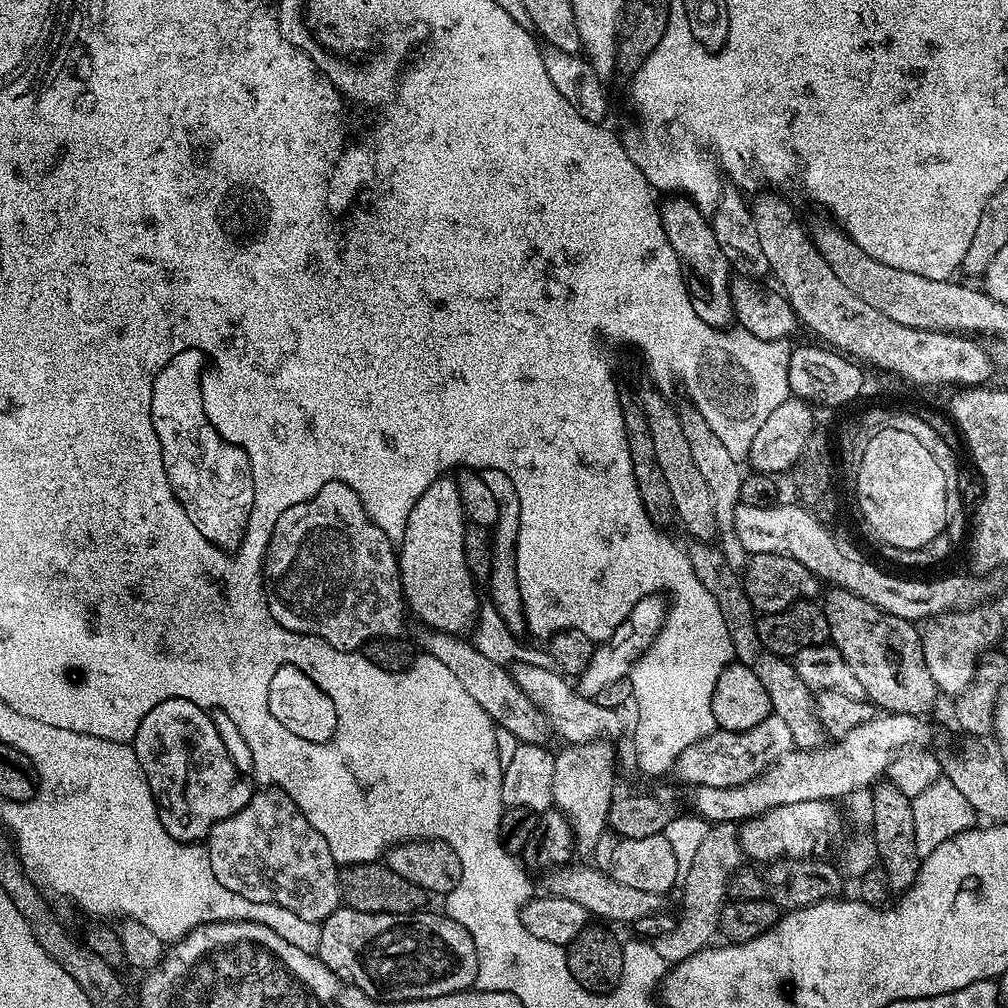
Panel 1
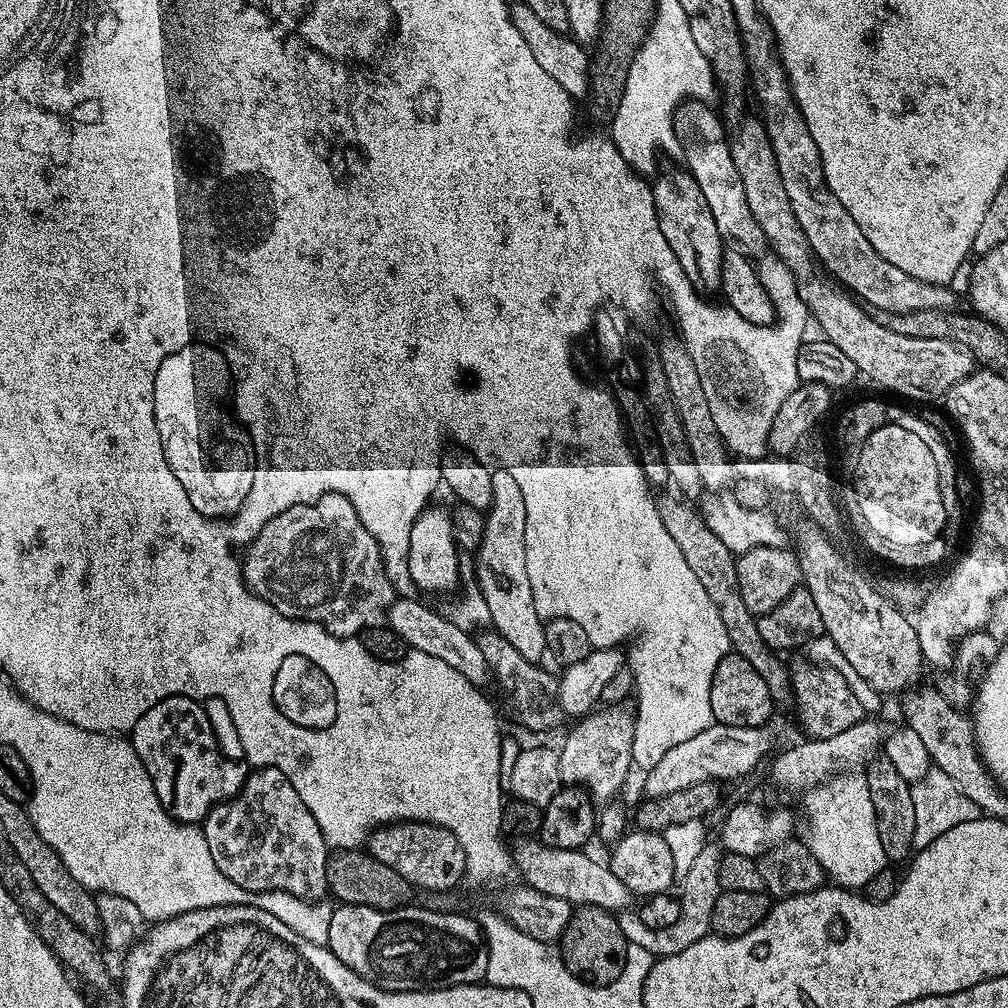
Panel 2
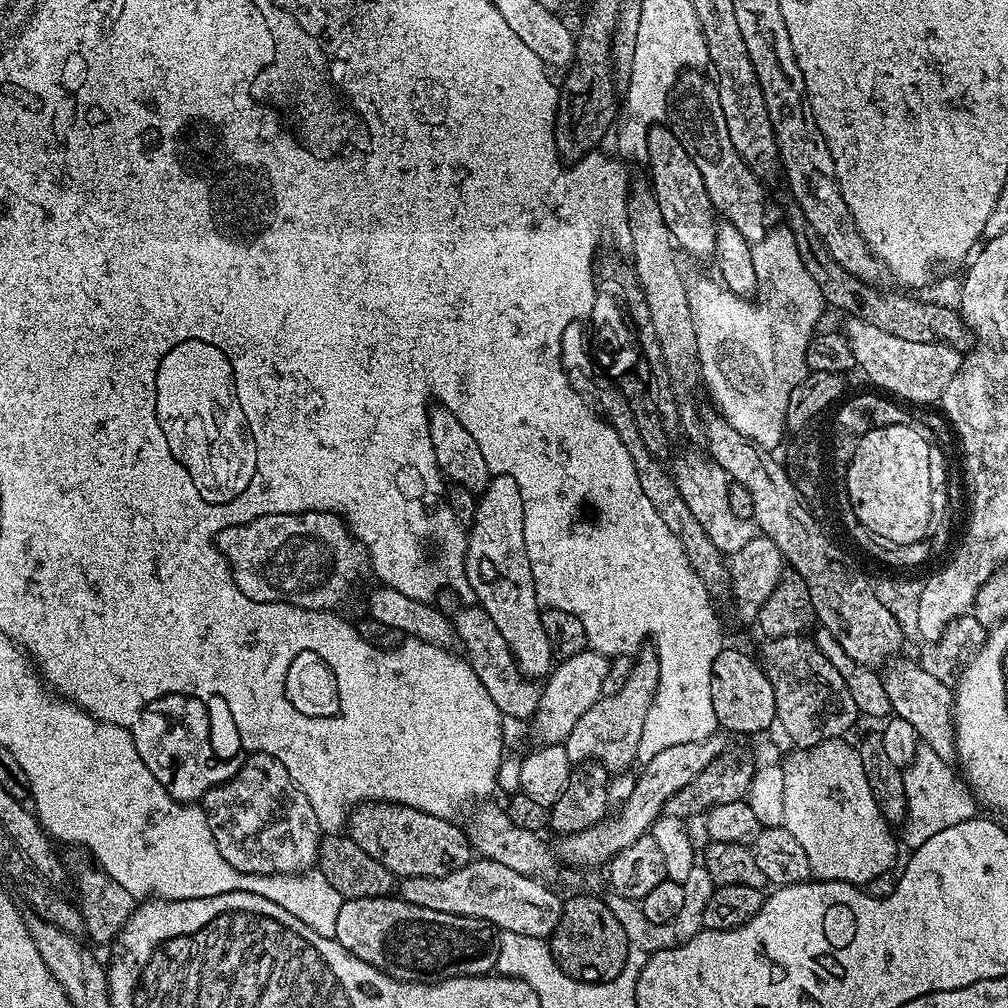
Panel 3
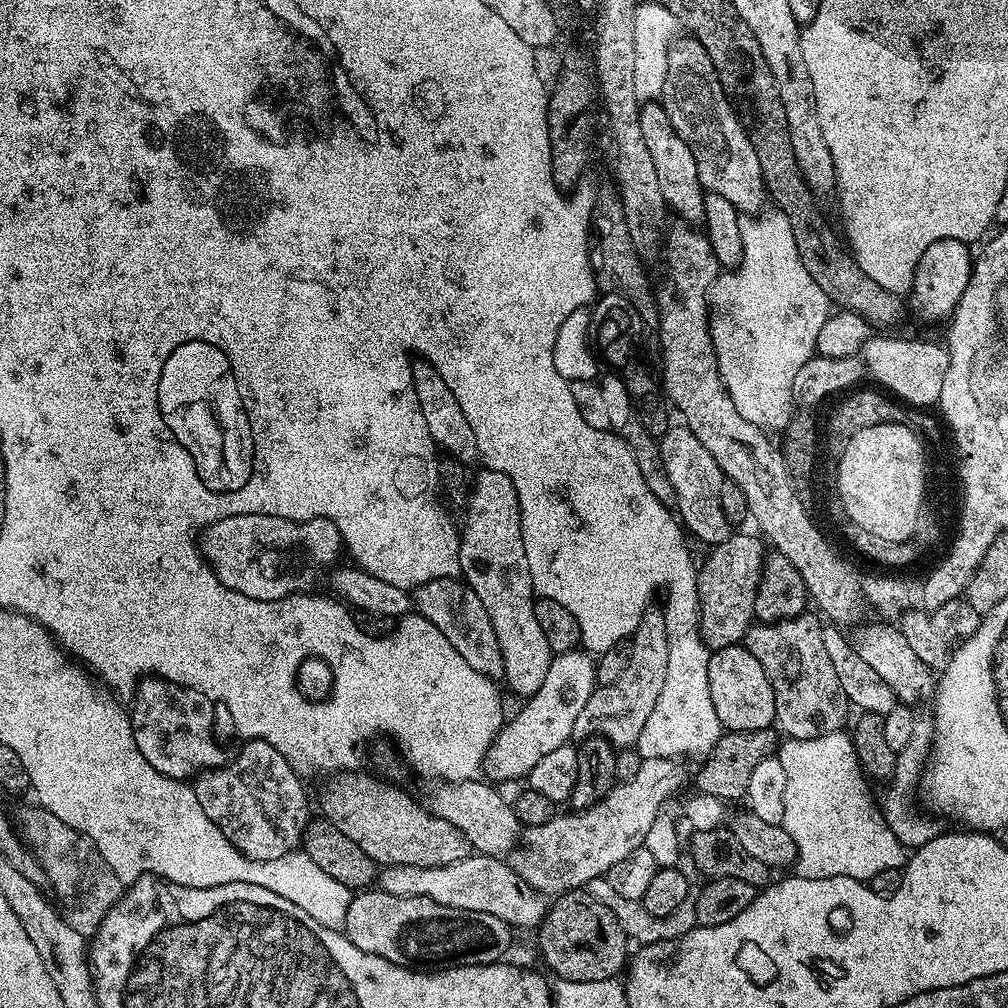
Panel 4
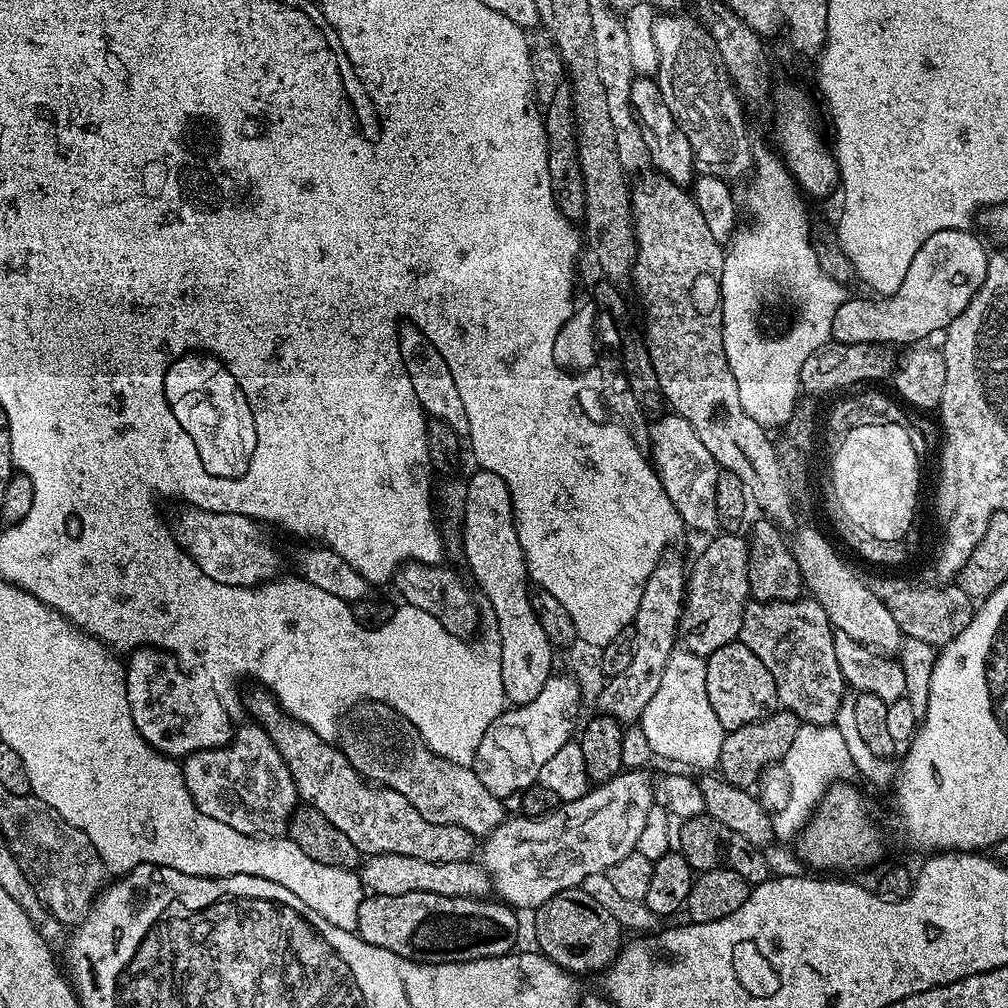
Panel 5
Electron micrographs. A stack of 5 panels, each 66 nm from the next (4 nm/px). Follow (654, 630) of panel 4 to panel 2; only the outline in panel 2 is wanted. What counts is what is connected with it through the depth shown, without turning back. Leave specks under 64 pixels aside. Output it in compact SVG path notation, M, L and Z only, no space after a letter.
M600 706L581 717L564 740L560 753L560 779L568 786L583 786L597 805L603 806L624 784L628 768L633 767L632 747L634 746L633 713L624 706Z

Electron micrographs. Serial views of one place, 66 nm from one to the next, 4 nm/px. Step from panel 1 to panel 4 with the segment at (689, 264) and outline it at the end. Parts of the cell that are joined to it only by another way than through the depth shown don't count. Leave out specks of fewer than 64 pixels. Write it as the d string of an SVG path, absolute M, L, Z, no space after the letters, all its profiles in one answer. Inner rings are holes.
M648 102L640 109L642 138L650 150L654 167L658 173L658 187L662 190L662 198L669 209L677 212L684 222L700 222L704 219L705 190L698 178L698 166L694 162L694 154L690 154L690 146L678 138L678 130L674 130L674 122L670 122L663 105ZM696 220L696 221L692 221Z

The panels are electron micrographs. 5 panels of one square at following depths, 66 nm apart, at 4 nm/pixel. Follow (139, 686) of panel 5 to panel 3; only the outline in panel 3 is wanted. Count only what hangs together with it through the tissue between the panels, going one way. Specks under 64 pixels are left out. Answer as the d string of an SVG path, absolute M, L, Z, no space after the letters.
M179 694L161 696L150 702L130 729L138 758L146 762L146 770L150 770L150 774L154 774L154 778L158 778L169 794L182 804L203 801L210 789L225 784L236 773L236 767L214 758L209 751L209 729L204 708Z

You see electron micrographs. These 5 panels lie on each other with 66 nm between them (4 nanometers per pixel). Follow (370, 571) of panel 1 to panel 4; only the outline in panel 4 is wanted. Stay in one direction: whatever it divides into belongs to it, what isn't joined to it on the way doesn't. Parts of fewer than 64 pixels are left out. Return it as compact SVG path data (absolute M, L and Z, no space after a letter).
M233 512L231 516L210 523L198 538L201 556L207 560L212 573L230 590L255 600L281 600L297 592L312 592L320 575L327 573L342 556L342 541L338 526L327 519L287 520L266 512Z

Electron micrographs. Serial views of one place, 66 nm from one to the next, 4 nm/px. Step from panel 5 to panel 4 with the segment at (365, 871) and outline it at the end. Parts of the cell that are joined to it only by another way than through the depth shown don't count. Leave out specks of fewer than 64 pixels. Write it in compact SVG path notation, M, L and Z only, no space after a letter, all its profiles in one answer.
M470 854L462 862L450 866L398 866L390 864L378 872L379 891L398 898L430 898L456 910L474 910L480 914L494 914L513 929L536 930L550 907L549 901L535 892L521 876L498 856Z

